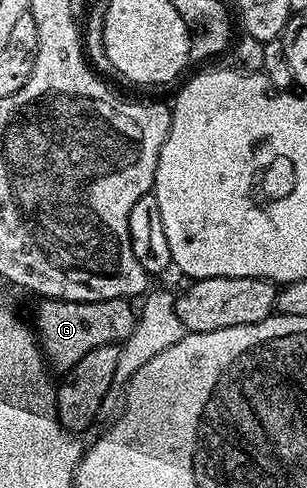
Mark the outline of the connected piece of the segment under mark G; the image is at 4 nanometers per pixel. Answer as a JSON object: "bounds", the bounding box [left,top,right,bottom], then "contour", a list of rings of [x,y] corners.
{"bounds":[32,299,136,373],"contour":[[[42,299],[39,304],[39,307],[34,311],[32,326],[37,334],[47,364],[55,372],[58,370],[58,373],[70,371],[72,365],[76,365],[76,361],[80,361],[80,357],[84,357],[84,353],[92,353],[92,349],[96,349],[100,345],[121,344],[132,333],[136,318],[135,304],[128,299],[109,299],[108,301],[92,301],[91,303],[64,301],[63,299]]]}

